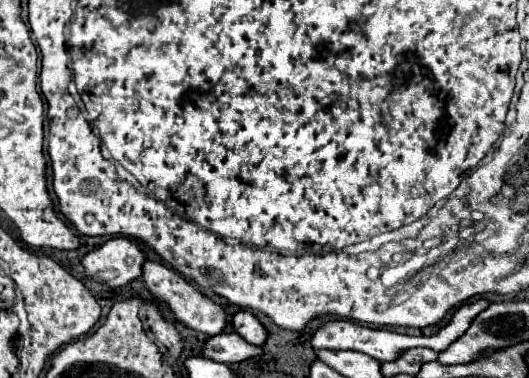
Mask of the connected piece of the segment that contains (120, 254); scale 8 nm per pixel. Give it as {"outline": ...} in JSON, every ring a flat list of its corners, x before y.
{"outline":[[111,239,83,257,85,273,109,287,123,287,143,275,145,251,137,241]]}

